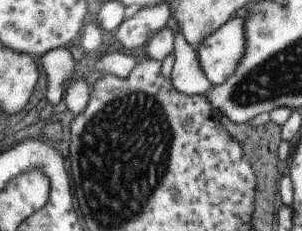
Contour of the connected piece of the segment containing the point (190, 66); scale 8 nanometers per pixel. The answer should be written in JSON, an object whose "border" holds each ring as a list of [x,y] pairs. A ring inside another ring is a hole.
{"border":[[[172,23],[171,26],[175,33],[173,51],[175,61],[170,75],[171,83],[175,90],[183,94],[203,94],[207,89],[214,87],[214,84],[207,79],[203,68],[201,68],[196,45],[187,42],[185,36],[181,34],[179,24]]]}

